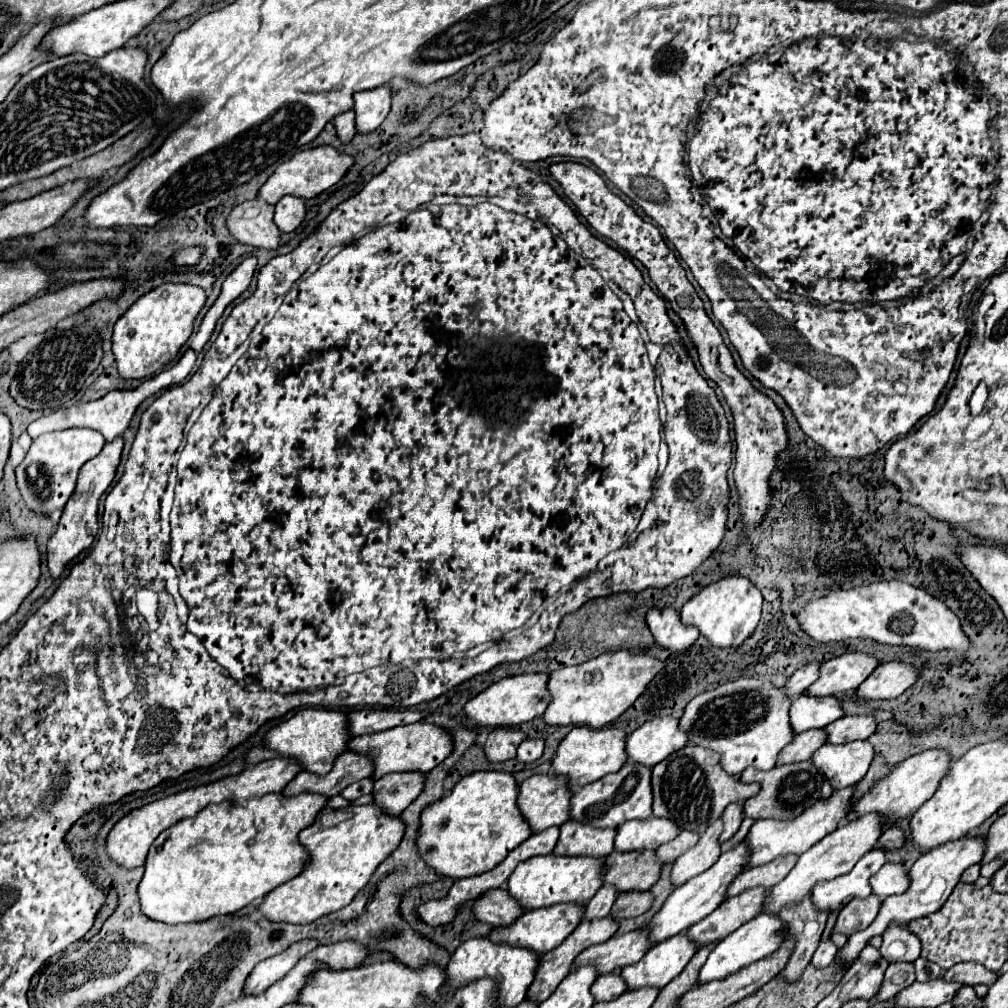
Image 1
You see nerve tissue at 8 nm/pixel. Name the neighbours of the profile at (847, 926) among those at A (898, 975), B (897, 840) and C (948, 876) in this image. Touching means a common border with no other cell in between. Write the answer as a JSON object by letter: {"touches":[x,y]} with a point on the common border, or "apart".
{"A":"apart","B":"apart","C":{"touches":[871,922]}}

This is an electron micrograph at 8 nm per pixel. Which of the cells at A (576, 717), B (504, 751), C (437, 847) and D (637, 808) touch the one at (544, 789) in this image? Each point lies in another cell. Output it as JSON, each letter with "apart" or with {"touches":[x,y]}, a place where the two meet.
{"A":"apart","B":"apart","C":{"touches":[520,811]},"D":{"touches":[570,804]}}

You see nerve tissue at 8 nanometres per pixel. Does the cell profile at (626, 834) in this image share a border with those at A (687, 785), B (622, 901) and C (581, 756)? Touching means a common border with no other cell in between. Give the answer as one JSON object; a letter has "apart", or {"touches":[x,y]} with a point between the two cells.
{"A":{"touches":[668,819]},"B":"apart","C":"apart"}

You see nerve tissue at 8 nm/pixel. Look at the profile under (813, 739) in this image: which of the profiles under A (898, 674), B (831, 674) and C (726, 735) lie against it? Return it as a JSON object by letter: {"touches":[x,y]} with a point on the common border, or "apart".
{"A":"apart","B":"apart","C":{"touches":[784,747]}}

